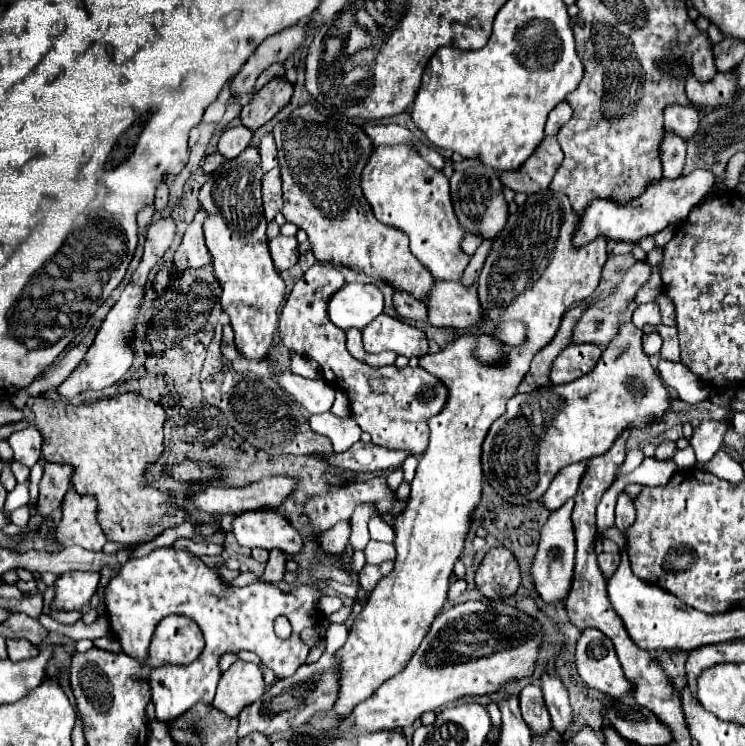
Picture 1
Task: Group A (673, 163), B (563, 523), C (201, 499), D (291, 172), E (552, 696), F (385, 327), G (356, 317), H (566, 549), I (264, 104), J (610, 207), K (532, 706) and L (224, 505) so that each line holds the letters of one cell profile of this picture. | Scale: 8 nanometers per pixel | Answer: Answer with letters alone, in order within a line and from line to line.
A
B H
C L
D
E
F
G
I
J
K

